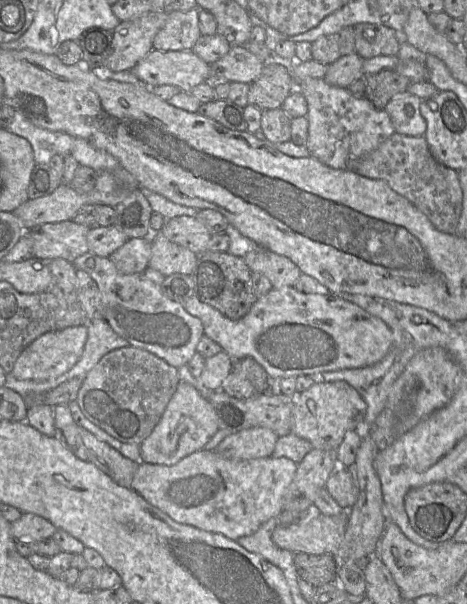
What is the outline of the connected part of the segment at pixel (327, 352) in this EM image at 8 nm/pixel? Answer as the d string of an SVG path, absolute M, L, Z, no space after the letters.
M292 286L273 288L258 298L249 312L238 320L227 318L200 301L195 294L187 298L182 306L201 320L204 335L218 343L233 360L252 357L269 376L278 379L371 366L387 355L392 344L392 332L386 323L333 293L302 293Z

